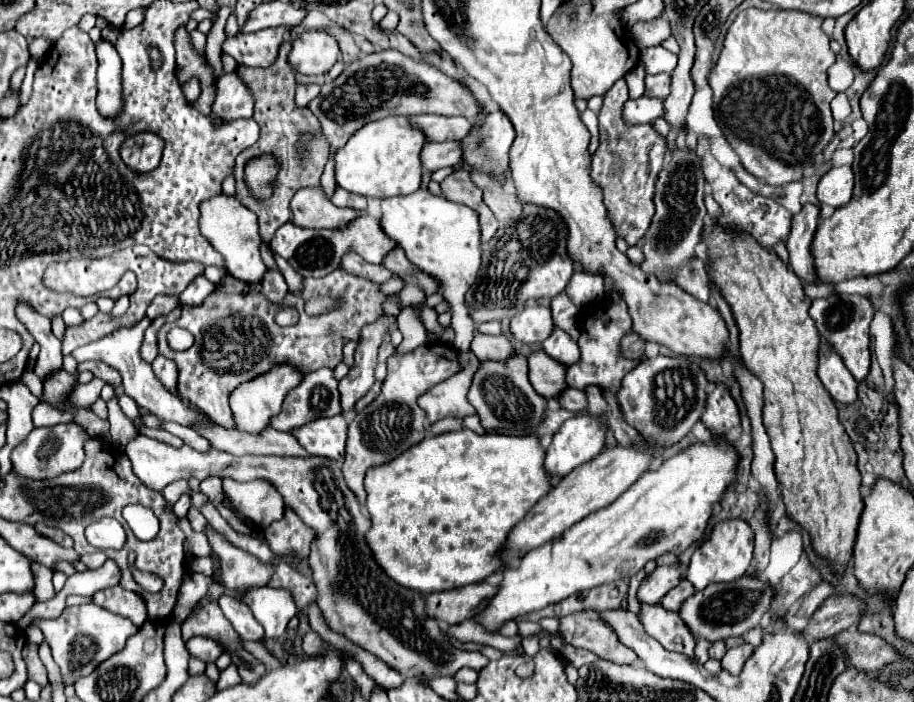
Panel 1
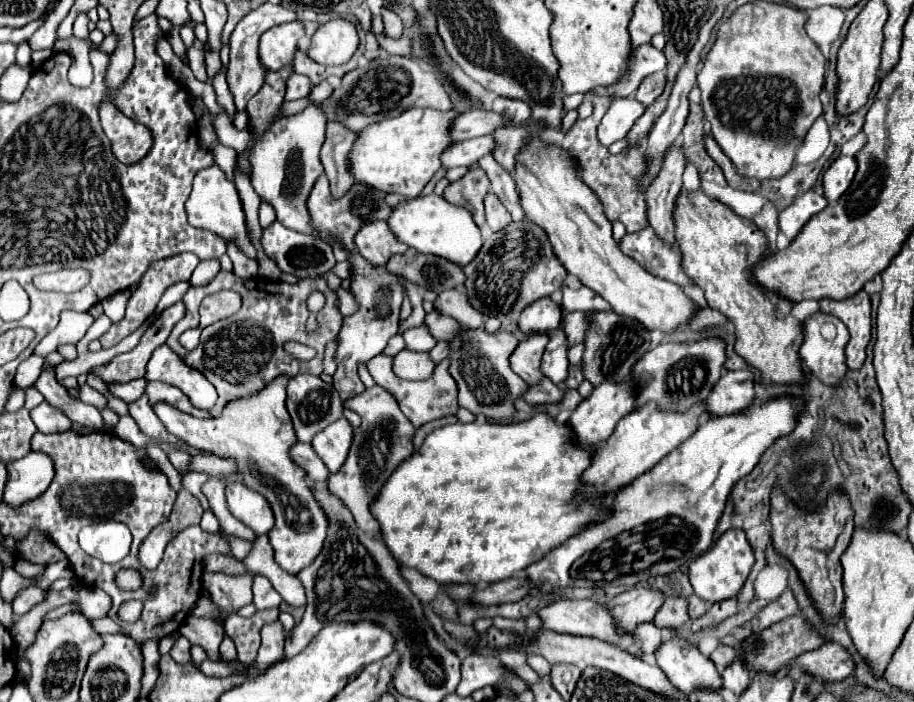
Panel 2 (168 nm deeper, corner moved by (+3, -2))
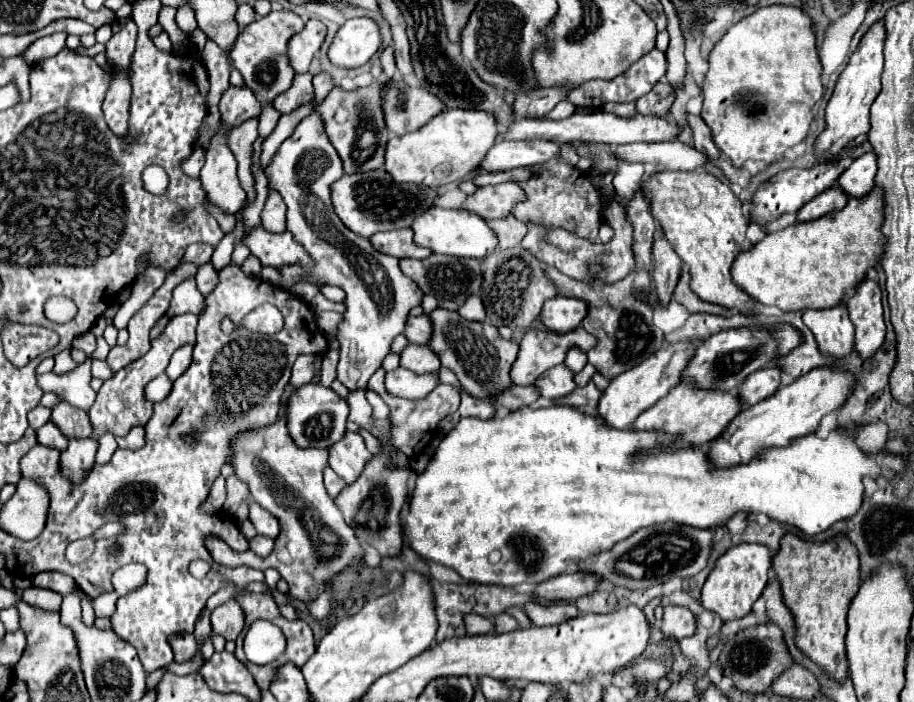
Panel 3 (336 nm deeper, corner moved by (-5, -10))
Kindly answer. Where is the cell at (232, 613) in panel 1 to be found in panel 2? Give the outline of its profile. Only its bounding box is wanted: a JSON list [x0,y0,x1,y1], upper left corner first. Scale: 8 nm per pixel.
[253,574,281,612]

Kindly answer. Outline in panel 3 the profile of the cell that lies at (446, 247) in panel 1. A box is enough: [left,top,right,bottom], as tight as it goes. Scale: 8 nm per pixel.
[413,206,497,258]

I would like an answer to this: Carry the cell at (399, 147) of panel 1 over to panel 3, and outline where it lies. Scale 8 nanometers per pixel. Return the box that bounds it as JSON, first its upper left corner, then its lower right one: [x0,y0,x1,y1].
[385,108,499,188]

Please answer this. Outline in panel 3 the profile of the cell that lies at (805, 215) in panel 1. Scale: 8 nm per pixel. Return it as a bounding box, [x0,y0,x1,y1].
[797,186,847,222]

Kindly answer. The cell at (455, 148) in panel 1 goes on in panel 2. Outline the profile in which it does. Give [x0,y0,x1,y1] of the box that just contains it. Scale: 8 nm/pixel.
[441,136,495,168]

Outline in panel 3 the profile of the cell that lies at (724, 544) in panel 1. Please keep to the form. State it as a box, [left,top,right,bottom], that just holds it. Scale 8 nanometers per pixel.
[701,544,771,620]

